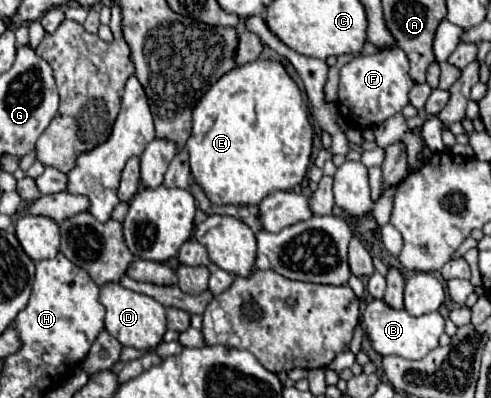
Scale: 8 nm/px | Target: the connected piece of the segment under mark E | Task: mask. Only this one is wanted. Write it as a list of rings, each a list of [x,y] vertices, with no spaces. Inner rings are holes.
[[[255,60],[249,62],[245,66],[237,66],[231,72],[227,72],[225,76],[221,76],[207,92],[205,96],[199,100],[199,104],[193,110],[193,132],[187,140],[187,152],[191,156],[191,174],[193,180],[203,188],[203,192],[207,194],[207,198],[221,206],[221,204],[259,204],[265,196],[277,192],[277,190],[293,190],[295,186],[301,184],[307,173],[307,166],[311,162],[311,153],[313,148],[314,131],[309,121],[309,106],[303,102],[301,90],[297,88],[297,84],[291,80],[291,76],[285,72],[285,68],[279,62],[273,60]]]

